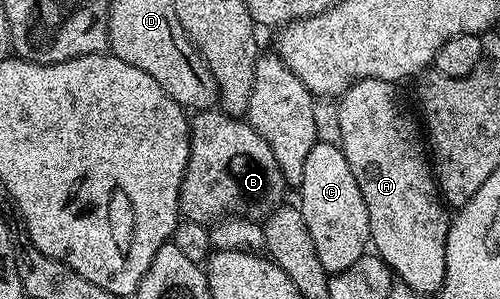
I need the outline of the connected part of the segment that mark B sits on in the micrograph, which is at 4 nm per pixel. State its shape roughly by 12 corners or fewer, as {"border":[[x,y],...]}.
{"border":[[245,118],[190,119],[178,206],[207,225],[262,221],[288,184]]}

